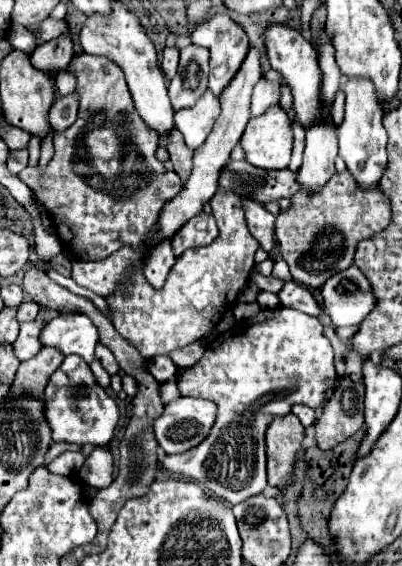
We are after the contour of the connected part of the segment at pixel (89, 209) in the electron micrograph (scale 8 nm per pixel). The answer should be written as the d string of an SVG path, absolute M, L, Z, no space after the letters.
M84 53L72 59L70 71L74 71L78 77L78 119L72 127L54 135L54 157L46 171L42 173L40 167L26 167L20 173L20 179L36 191L38 201L42 201L42 205L48 209L50 217L56 223L56 235L62 241L62 247L74 259L98 261L112 255L124 245L142 247L154 233L162 207L180 193L182 181L180 177L176 177L176 173L170 173L156 159L160 141L156 141L156 133L152 133L152 129L148 129L148 125L140 121L140 115L132 105L124 73L116 63Z

